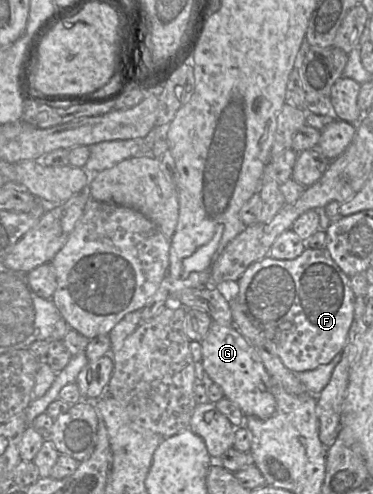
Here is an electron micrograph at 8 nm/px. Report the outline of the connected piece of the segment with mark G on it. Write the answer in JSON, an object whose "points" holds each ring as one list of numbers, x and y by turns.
{"points":[[212,322,207,335,201,341,202,365,208,376,218,384,224,397,233,402,245,416,267,419,276,410,271,393,271,381,261,357,250,342,233,325]]}

